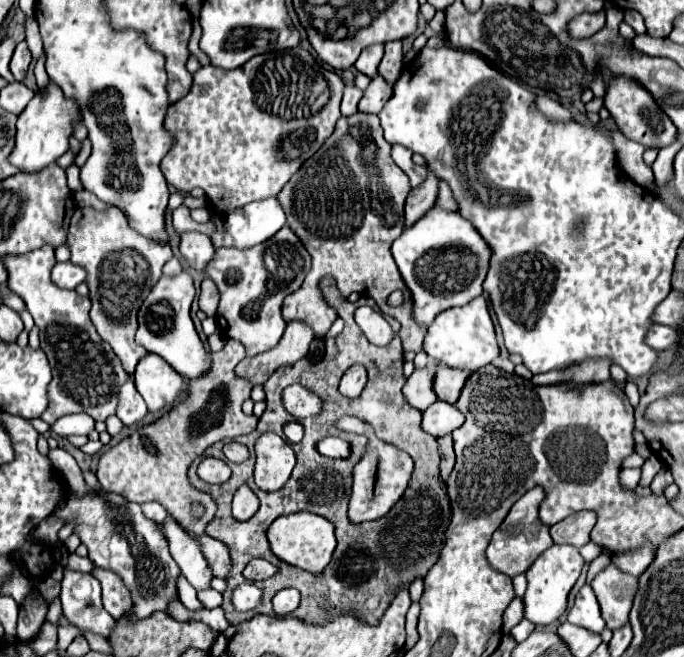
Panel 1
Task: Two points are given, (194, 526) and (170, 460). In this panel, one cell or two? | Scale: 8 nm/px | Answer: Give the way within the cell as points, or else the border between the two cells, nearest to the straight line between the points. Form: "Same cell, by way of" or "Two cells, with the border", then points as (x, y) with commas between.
Same cell, by way of (191, 524)

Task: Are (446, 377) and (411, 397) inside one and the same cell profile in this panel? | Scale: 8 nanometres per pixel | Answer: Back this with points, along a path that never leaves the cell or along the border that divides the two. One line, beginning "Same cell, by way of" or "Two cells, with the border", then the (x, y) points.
Two cells, with the border (438, 400), (438, 396), (435, 394), (434, 391), (434, 379), (435, 372), (437, 372), (438, 367), (441, 364)

